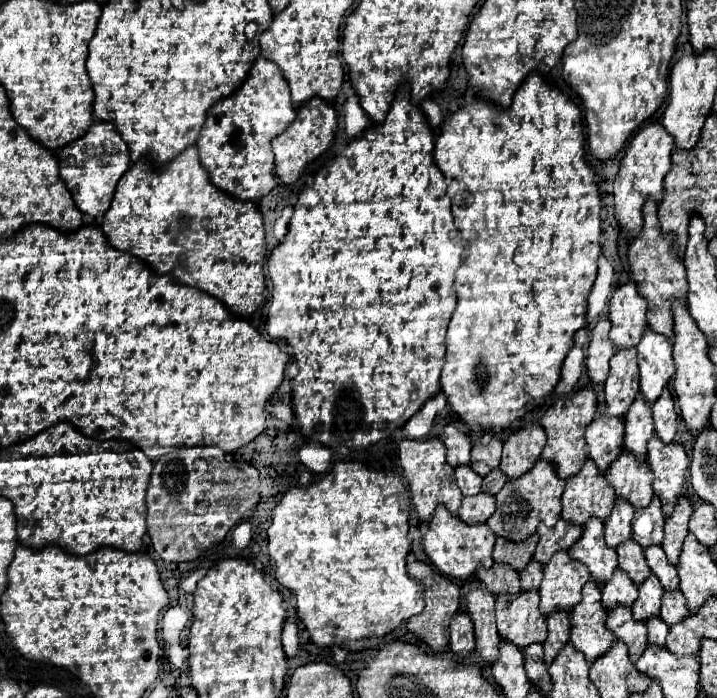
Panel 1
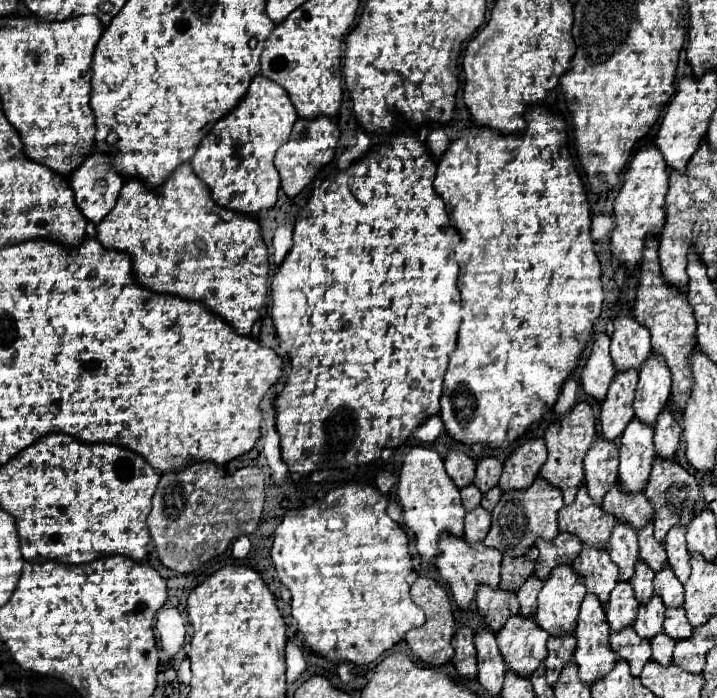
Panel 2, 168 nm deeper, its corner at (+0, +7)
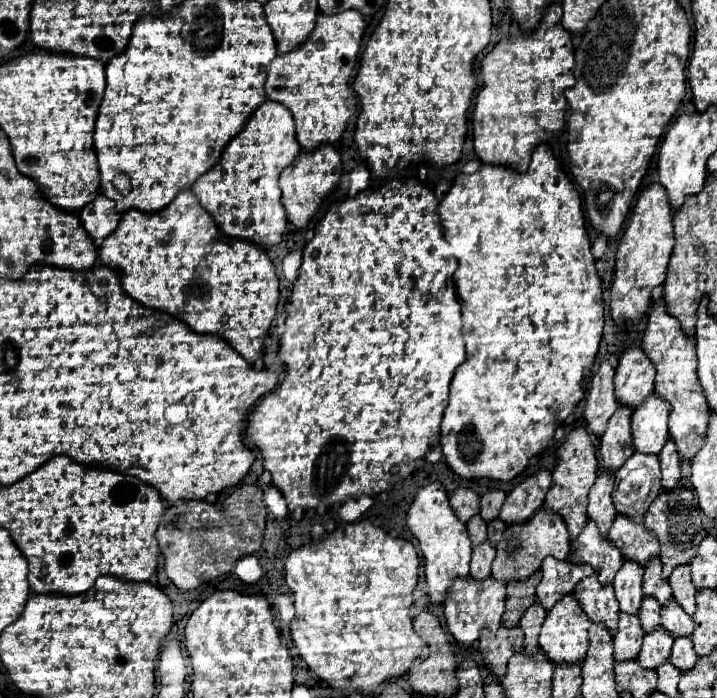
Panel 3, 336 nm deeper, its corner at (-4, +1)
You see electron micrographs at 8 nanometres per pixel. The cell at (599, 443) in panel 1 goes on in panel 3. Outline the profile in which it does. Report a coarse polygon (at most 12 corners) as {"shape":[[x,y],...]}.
{"shape":[[600,473],[588,495],[588,517],[602,537],[618,515],[612,475]]}

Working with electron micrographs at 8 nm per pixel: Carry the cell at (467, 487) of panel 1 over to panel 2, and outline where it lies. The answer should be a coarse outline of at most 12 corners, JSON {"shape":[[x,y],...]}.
{"shape":[[474,483],[462,487],[462,505],[478,507],[482,491]]}

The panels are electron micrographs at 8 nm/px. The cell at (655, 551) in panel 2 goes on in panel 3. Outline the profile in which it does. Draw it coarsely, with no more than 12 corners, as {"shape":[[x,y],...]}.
{"shape":[[654,557],[644,571],[642,593],[660,605],[672,599],[662,565]]}

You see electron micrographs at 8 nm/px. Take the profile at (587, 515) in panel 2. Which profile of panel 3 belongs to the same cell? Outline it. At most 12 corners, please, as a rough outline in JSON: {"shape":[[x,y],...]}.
{"shape":[[588,521],[570,541],[570,561],[610,585],[624,559]]}

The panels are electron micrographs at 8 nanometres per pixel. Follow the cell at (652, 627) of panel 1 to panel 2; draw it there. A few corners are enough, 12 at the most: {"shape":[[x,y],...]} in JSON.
{"shape":[[666,633],[652,639],[654,661],[668,665],[672,661],[674,639]]}

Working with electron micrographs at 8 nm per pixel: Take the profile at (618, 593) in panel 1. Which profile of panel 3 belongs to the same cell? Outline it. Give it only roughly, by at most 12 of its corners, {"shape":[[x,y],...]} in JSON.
{"shape":[[620,613],[614,635],[614,657],[638,657],[642,625]]}

